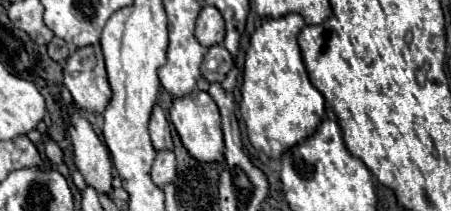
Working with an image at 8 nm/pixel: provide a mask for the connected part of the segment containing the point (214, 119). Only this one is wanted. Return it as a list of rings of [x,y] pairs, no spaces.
[[[194,91],[192,95],[174,99],[174,105],[170,109],[170,119],[182,139],[182,145],[188,149],[188,153],[196,161],[214,163],[214,161],[224,159],[224,139],[222,139],[222,129],[220,129],[220,113],[208,93]]]

